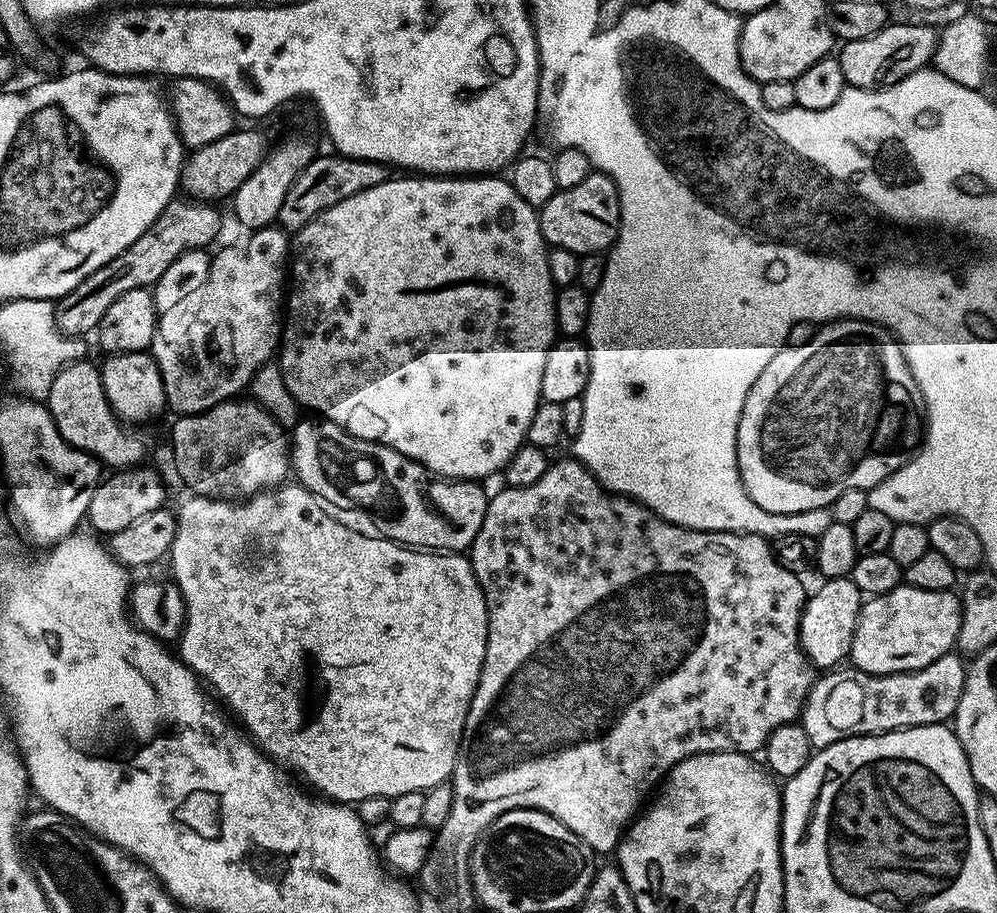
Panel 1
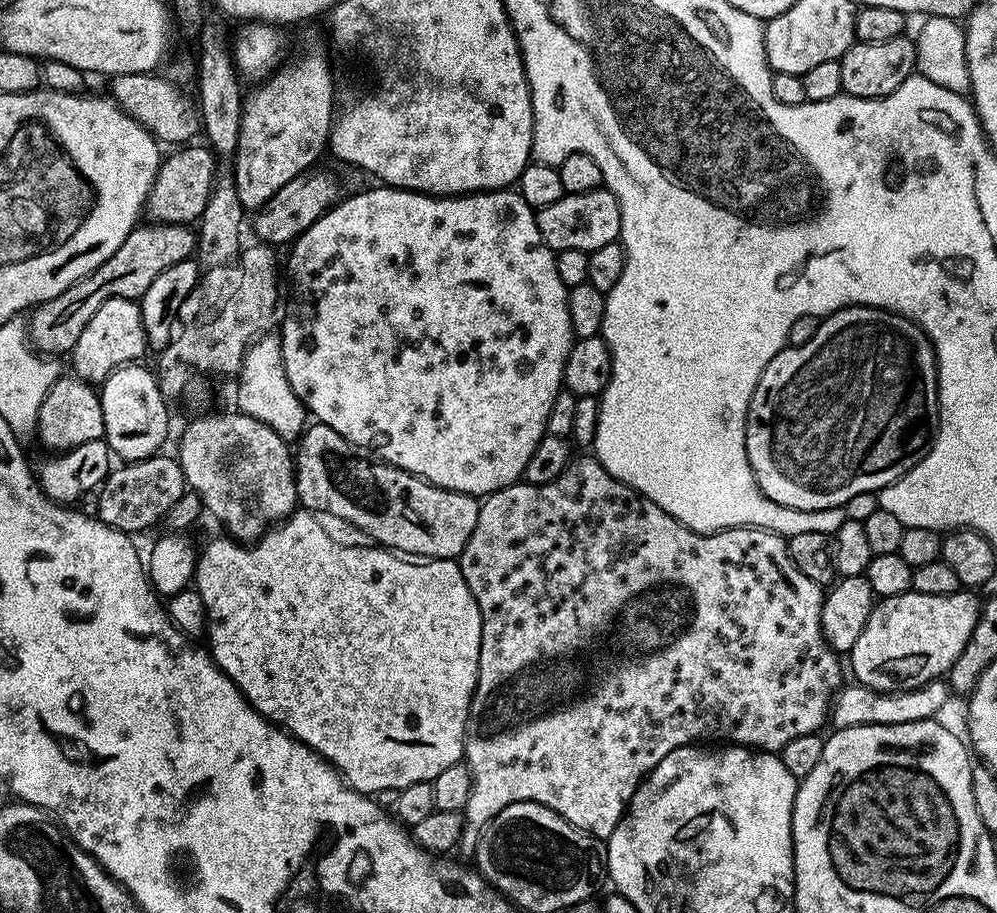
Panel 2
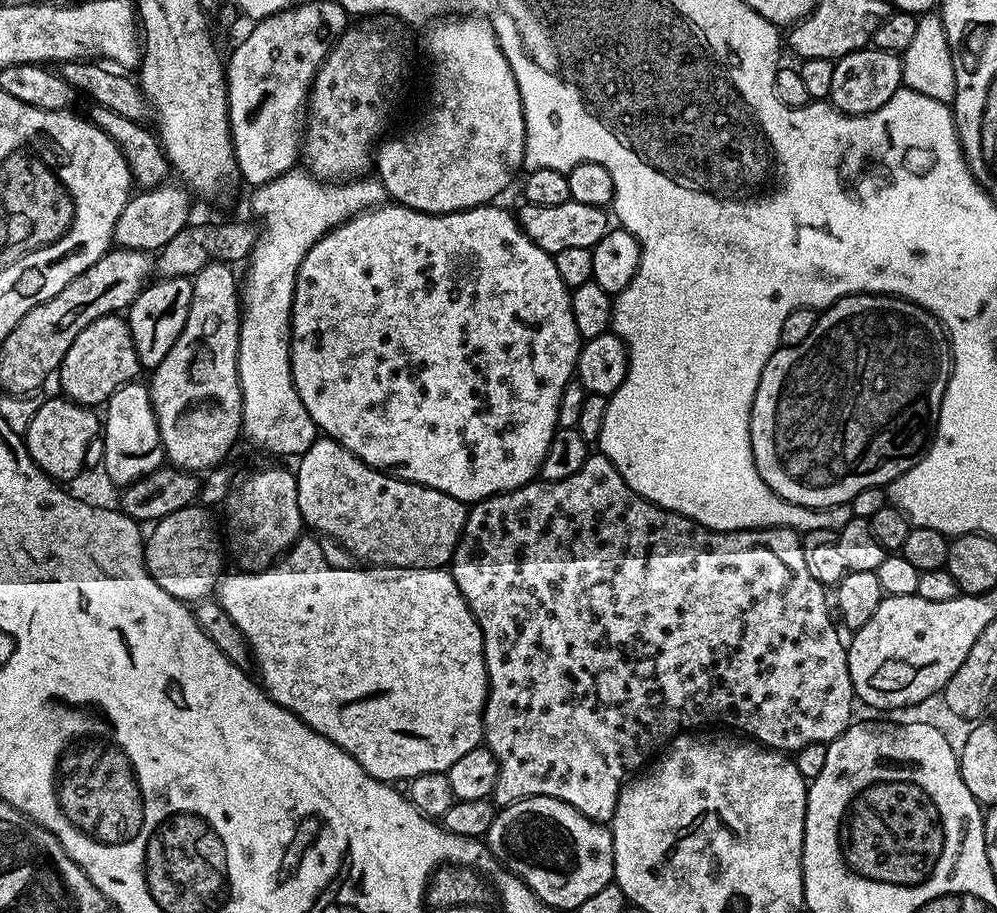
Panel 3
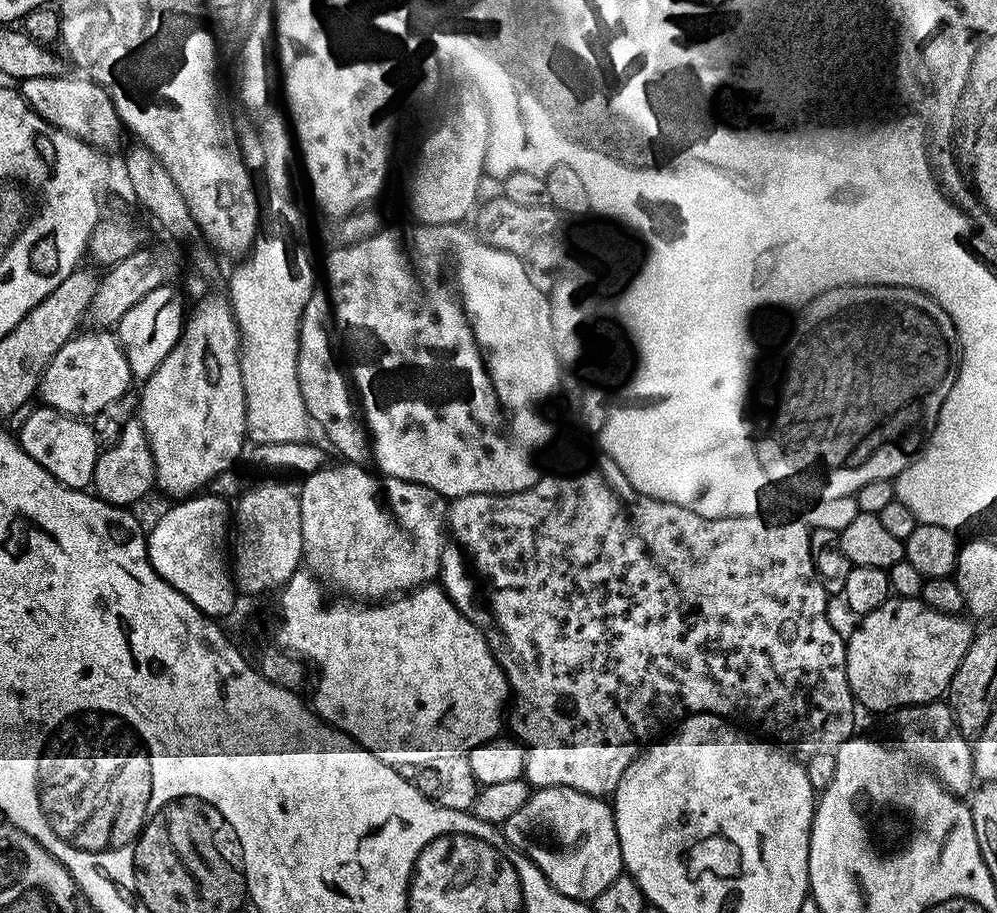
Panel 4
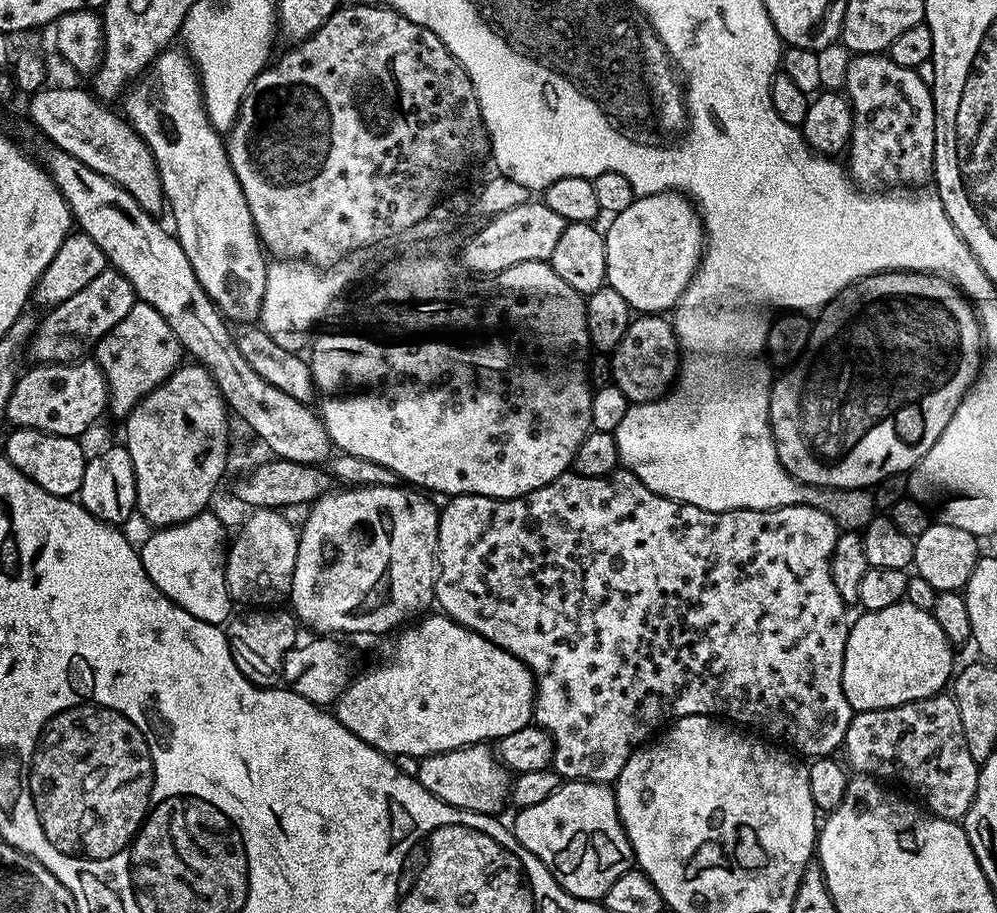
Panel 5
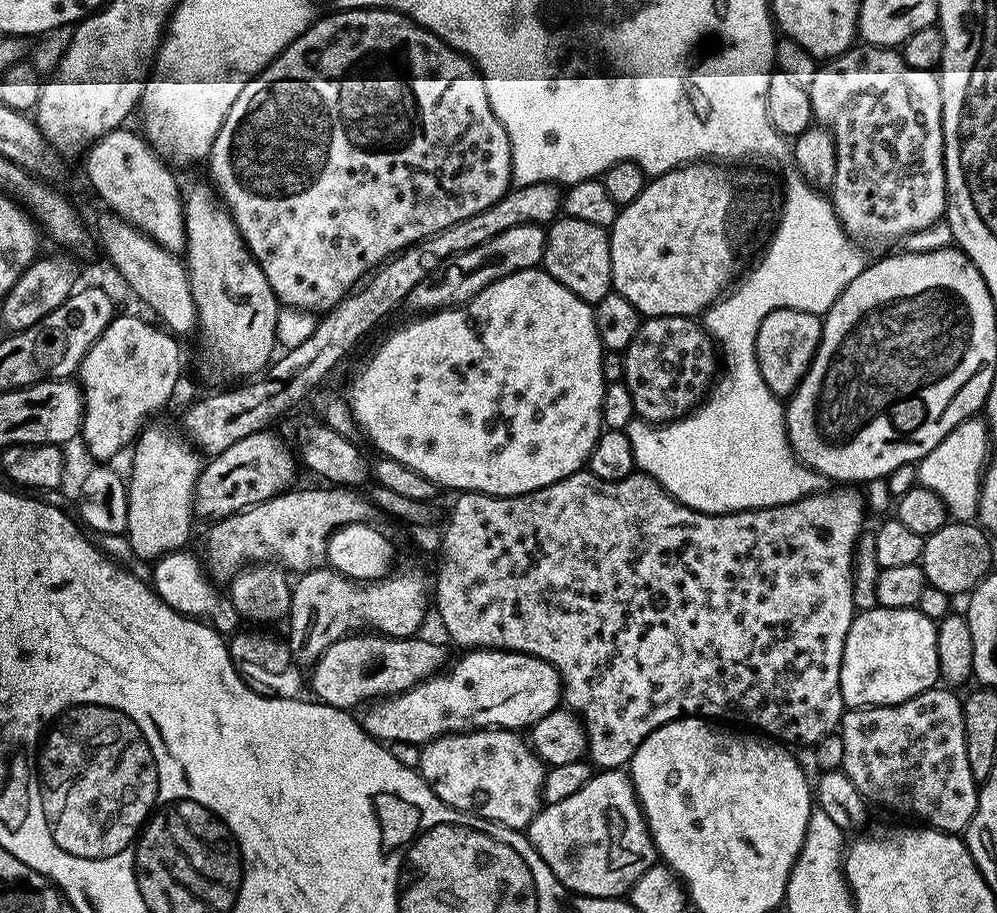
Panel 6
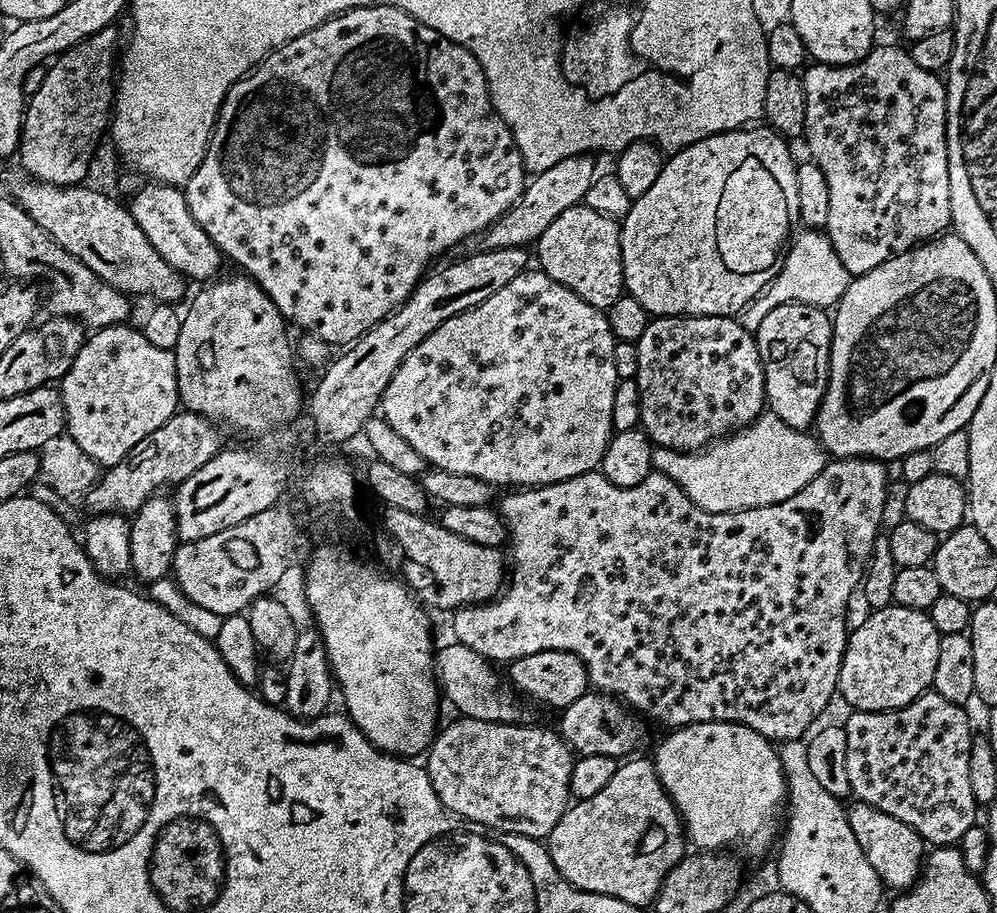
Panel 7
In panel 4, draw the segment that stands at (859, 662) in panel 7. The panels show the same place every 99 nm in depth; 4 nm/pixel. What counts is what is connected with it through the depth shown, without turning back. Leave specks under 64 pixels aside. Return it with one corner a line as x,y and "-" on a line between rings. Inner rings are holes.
889,598
885,604
878,606
878,610
874,610
870,615
863,617
859,621
860,624
849,635
846,640
848,653
846,654
846,674
848,675
848,685
852,688
852,695
857,705
869,708
872,712
888,712
907,708
913,704
931,704
939,701
941,697
948,691
948,683
950,678
954,678
954,670
958,670
958,666
962,662
962,658
966,654
966,650
972,644
974,628
964,621
965,617
960,614
949,614
947,612
939,612
936,608
932,608
929,604
925,604
920,598

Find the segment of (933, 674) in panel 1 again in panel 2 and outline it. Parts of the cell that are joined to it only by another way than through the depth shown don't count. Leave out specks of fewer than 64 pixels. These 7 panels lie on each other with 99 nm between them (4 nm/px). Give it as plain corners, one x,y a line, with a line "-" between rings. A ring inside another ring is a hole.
943,679
932,680
921,688
911,688
905,692
879,692
867,688
865,684
849,684
849,688
841,687
835,693
830,709
830,724
833,729
931,720
941,715
939,712
947,706
948,696
950,697
950,689

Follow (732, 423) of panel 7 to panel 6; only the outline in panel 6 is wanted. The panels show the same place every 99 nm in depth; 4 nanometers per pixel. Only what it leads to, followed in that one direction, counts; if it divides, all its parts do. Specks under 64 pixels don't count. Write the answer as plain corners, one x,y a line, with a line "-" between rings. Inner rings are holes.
690,316
647,317
623,353
622,383
634,398
636,416
645,422
680,420
688,415
707,397
718,372
717,345
703,323

